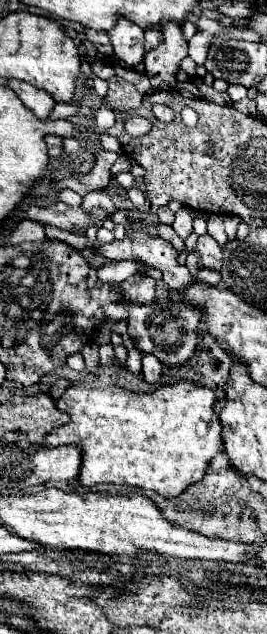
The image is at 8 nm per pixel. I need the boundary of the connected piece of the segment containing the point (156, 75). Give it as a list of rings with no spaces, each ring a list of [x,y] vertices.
[[[163,21],[161,25],[161,33],[163,33],[163,41],[145,55],[145,73],[151,81],[151,85],[155,89],[171,89],[177,85],[177,71],[179,71],[179,63],[183,57],[187,57],[187,41],[183,37],[181,25],[177,21]]]

